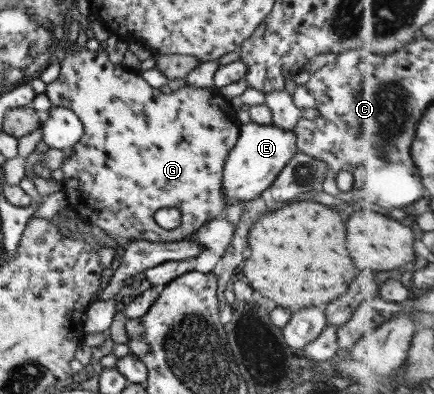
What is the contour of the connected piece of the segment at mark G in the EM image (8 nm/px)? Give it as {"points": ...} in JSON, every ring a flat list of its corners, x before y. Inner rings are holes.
{"points":[[76,41,65,45,64,49,63,59,58,61,58,75,55,80,45,86,44,94,49,98,51,105,70,109,79,118,83,126,83,136,80,137,75,146,66,150,68,159,60,167,63,171,63,179,59,183,59,190,65,195,67,207,90,226,99,226,105,234,115,240,115,246,121,247,121,249,125,248,125,242,129,242,133,238,151,243,179,241,200,228,205,222,219,217,220,212,227,206,227,201,224,199,225,193,221,191,220,187,222,168,228,152,235,145,239,136,239,123,236,119,236,112,231,107,229,100,225,100,213,87,198,88,185,85,176,91,162,93,159,89,147,85,147,82,143,80,138,72,125,69,121,65,116,66,109,63,105,51,102,49,90,51,86,47,78,48],[163,208,175,208,179,211,179,214,181,214,179,226,173,229,162,229,155,224,154,213]]}

